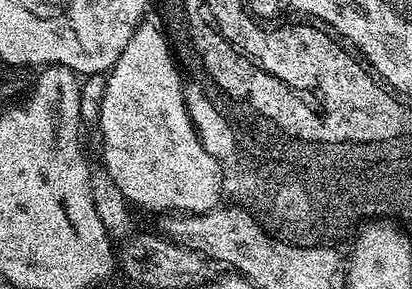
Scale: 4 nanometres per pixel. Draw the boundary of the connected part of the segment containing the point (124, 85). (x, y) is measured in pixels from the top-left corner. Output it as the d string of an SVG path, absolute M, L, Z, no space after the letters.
M144 22L136 27L136 32L126 42L126 50L114 62L106 76L106 94L102 102L100 148L104 151L102 168L113 178L122 190L128 203L137 208L145 208L155 214L179 214L181 212L209 212L222 204L222 169L214 155L207 152L200 138L188 138L190 134L168 134L168 114L150 114L150 80L154 72L162 72L162 58L170 47L169 42L148 42L144 34Z

